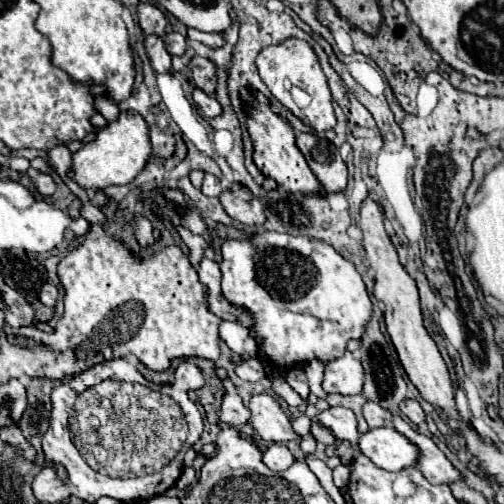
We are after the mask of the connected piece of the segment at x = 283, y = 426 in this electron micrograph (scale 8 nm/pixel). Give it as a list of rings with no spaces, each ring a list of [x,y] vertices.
[[[259,394],[251,398],[251,424],[255,432],[267,442],[287,442],[297,440],[299,436],[293,432],[291,420],[285,408],[277,402],[273,394]]]

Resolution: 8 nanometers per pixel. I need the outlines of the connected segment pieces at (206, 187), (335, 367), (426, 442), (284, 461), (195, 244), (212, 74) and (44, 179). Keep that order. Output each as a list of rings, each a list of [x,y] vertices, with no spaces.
[[[205,174],[205,180],[203,180],[203,186],[201,186],[201,192],[207,194],[207,196],[219,196],[219,194],[221,194],[219,178],[213,176],[213,174]]]
[[[345,352],[341,358],[327,362],[323,390],[325,392],[339,392],[345,396],[347,394],[361,394],[361,390],[363,390],[361,362],[351,352]]]
[[[393,416],[393,426],[401,434],[405,434],[413,444],[419,446],[417,466],[431,484],[453,484],[465,480],[463,474],[449,462],[449,458],[437,448],[437,444],[429,436],[417,432],[411,424],[405,424],[405,420],[401,420],[399,416]]]
[[[273,444],[265,450],[263,462],[271,470],[287,470],[295,462],[295,456],[291,454],[291,450],[285,444]]]
[[[175,226],[175,230],[179,232],[179,236],[185,240],[185,244],[189,246],[189,250],[191,250],[191,264],[193,266],[197,266],[199,262],[201,262],[201,258],[203,258],[203,252],[205,252],[205,248],[207,248],[207,242],[205,242],[205,238],[203,236],[199,236],[199,234],[193,234],[189,228],[185,228],[185,226]]]
[[[195,56],[191,60],[191,72],[193,72],[193,84],[201,88],[205,94],[215,94],[217,86],[217,66],[209,58]]]
[[[39,174],[33,182],[35,182],[35,186],[37,186],[37,190],[39,190],[41,196],[51,196],[57,190],[57,184],[51,178],[51,174]]]

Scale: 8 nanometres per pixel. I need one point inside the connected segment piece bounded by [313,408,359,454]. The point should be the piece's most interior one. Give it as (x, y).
(343, 422)

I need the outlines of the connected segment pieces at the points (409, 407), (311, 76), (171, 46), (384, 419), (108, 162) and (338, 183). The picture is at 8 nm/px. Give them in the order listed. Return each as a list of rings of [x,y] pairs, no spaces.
[[[403,400],[403,402],[399,404],[399,408],[401,408],[401,412],[403,412],[413,424],[425,422],[425,412],[423,412],[423,408],[421,408],[421,404],[419,404],[417,400]]]
[[[287,38],[279,44],[271,44],[257,54],[257,70],[269,92],[289,108],[297,118],[301,118],[307,126],[315,132],[325,132],[335,126],[335,112],[333,112],[333,98],[327,84],[327,78],[321,70],[319,56],[311,48],[309,42],[299,38]]]
[[[171,32],[165,36],[165,46],[167,46],[167,52],[171,56],[183,56],[185,54],[185,36],[177,34],[177,32]]]
[[[365,402],[363,418],[367,420],[369,428],[379,428],[379,426],[389,426],[391,424],[391,414],[375,402]]]
[[[125,110],[119,114],[119,120],[109,122],[103,130],[97,132],[97,138],[85,144],[73,154],[75,182],[83,188],[107,188],[111,184],[129,184],[149,162],[151,158],[151,140],[149,126],[143,116],[135,110]]]
[[[311,132],[297,136],[297,146],[303,152],[309,168],[319,178],[327,192],[343,192],[347,186],[347,164],[343,162],[335,144]]]

